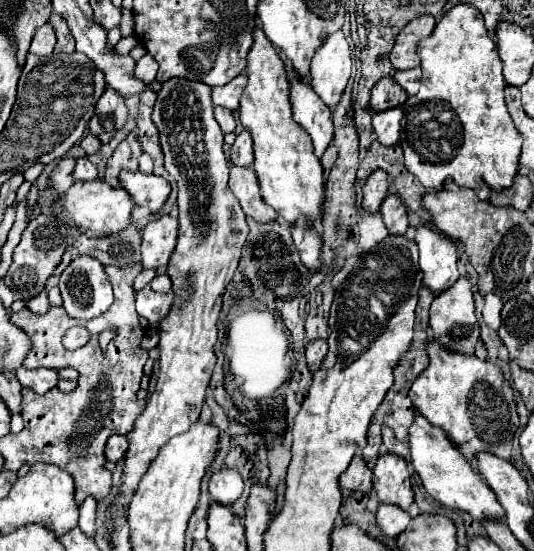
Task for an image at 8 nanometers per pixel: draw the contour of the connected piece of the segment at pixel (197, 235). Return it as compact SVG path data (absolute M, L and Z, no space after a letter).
M183 77L167 79L153 105L153 123L159 129L165 169L179 185L179 239L167 267L167 275L173 281L175 301L171 313L159 325L161 371L155 391L147 399L145 413L137 419L129 433L129 449L123 459L125 477L121 493L107 513L111 531L125 493L137 489L149 461L157 457L159 449L171 437L185 433L191 423L199 419L205 389L215 367L213 345L219 333L217 319L221 313L221 299L237 271L241 247L249 233L245 213L227 185L229 163L223 153L223 131L213 117L211 87Z

